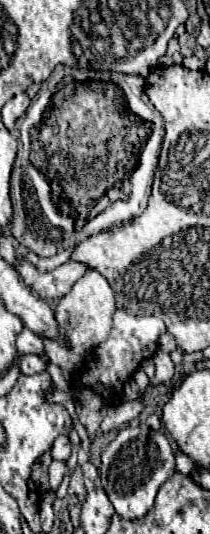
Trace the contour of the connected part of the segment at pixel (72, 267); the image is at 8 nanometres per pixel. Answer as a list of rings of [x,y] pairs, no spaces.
[[[19,260],[19,274],[27,286],[31,286],[41,298],[61,298],[65,296],[73,284],[87,272],[87,268],[79,262],[67,262],[57,266],[53,272],[39,272],[33,264]]]

